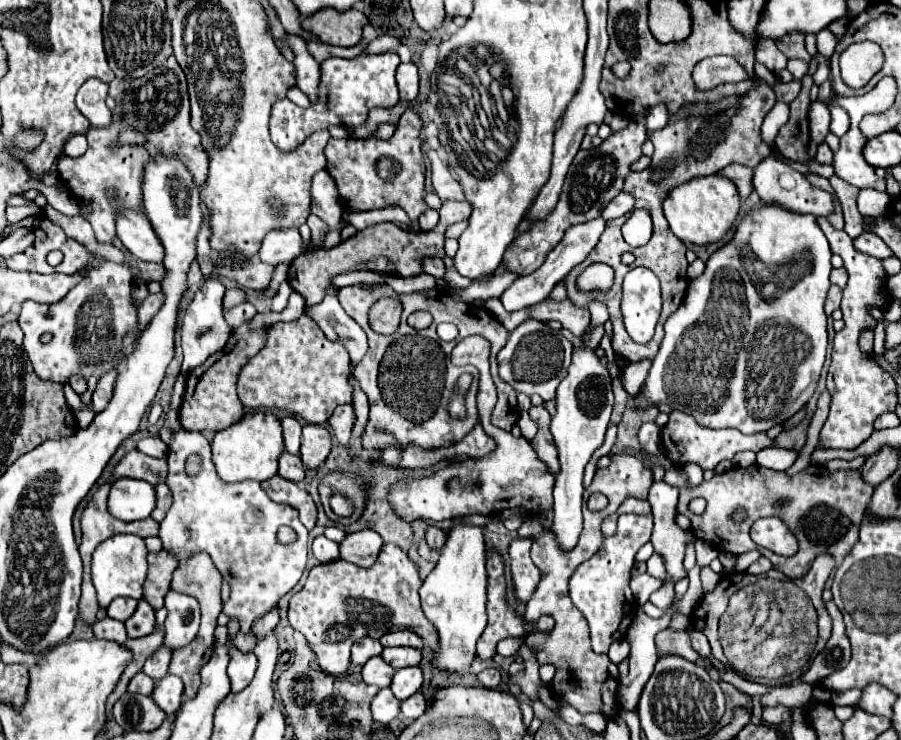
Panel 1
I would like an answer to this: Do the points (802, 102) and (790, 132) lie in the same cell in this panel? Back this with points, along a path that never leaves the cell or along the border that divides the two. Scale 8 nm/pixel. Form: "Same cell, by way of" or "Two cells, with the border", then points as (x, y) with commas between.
Same cell, by way of (795, 117)

